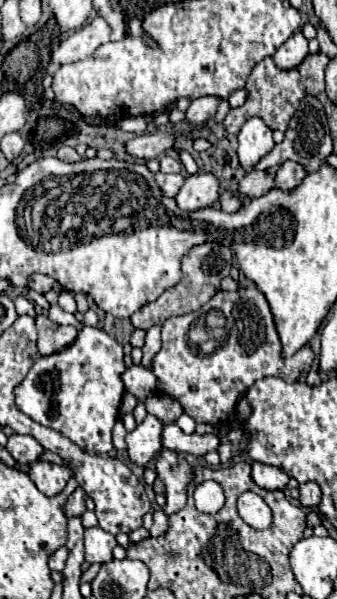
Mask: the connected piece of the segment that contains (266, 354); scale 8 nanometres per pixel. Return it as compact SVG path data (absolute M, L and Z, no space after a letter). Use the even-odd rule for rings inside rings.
M256 287L238 289L234 293L218 291L210 303L212 309L222 311L226 317L222 331L224 341L218 341L216 349L206 355L202 355L202 351L190 343L190 327L206 309L200 309L200 313L196 311L182 317L170 317L162 323L162 349L152 359L152 373L158 379L156 389L176 399L186 415L190 415L196 423L208 423L216 427L224 425L232 417L238 397L246 393L254 381L272 375L294 383L310 371L314 353L306 345L292 357L280 355L280 339L268 301Z

